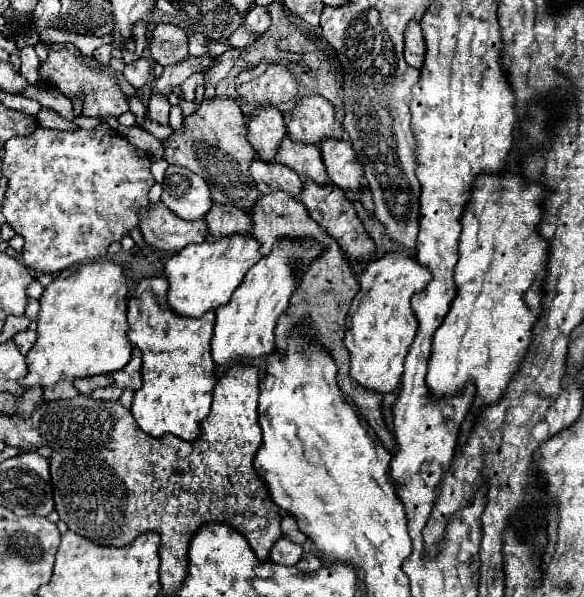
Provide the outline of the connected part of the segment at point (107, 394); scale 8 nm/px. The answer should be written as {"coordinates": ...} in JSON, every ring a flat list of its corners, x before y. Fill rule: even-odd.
{"coordinates":[[103,387,103,389,95,389,91,395,97,397,97,399,111,399,111,401,115,401,115,399,121,397,121,393,123,393,123,389,119,389,119,387]]}

